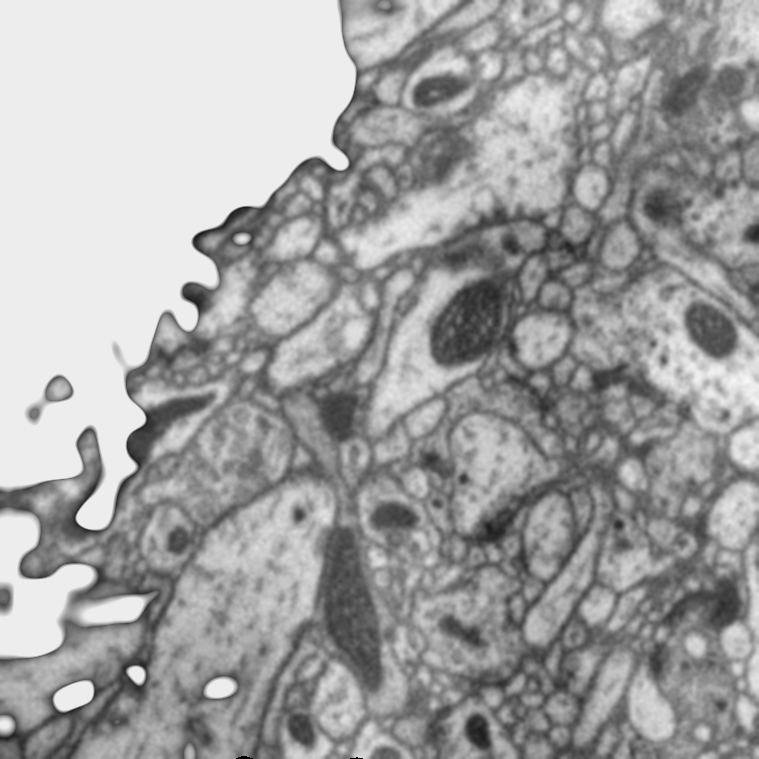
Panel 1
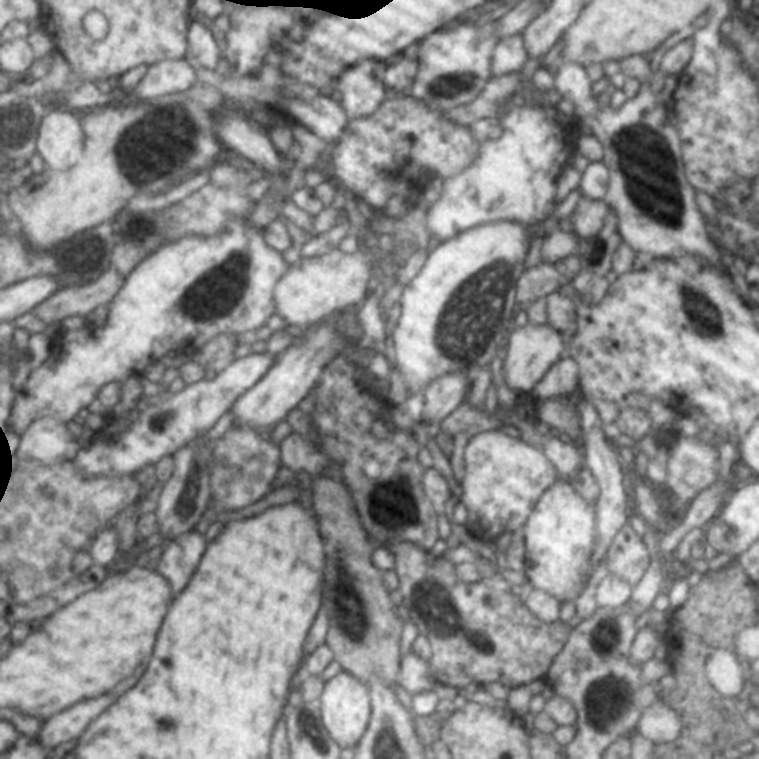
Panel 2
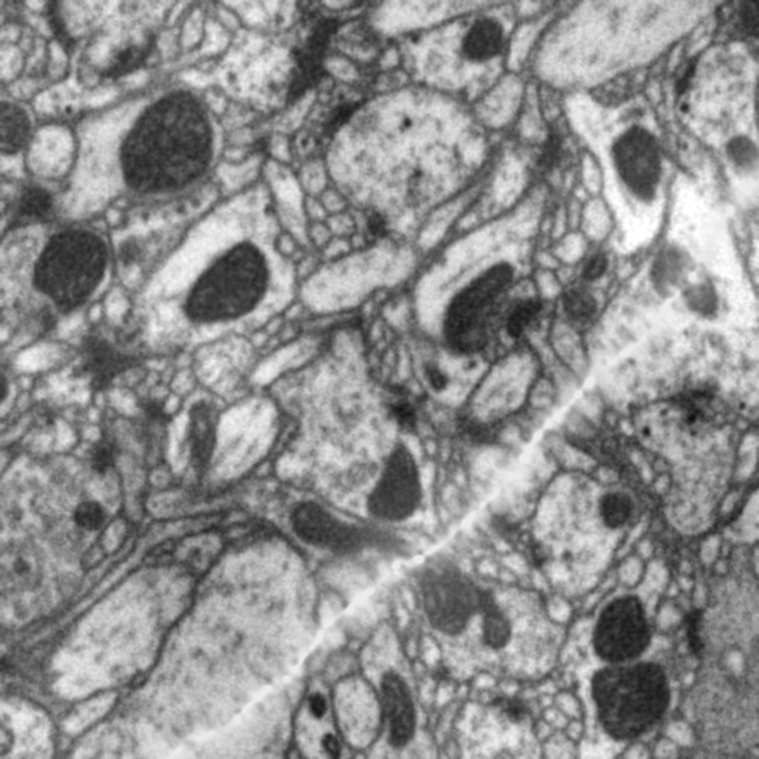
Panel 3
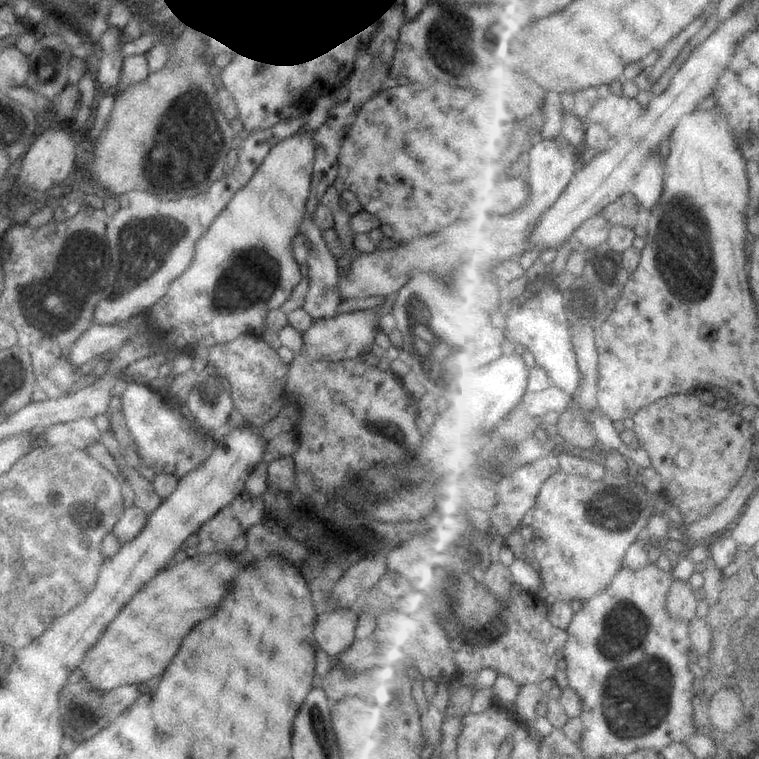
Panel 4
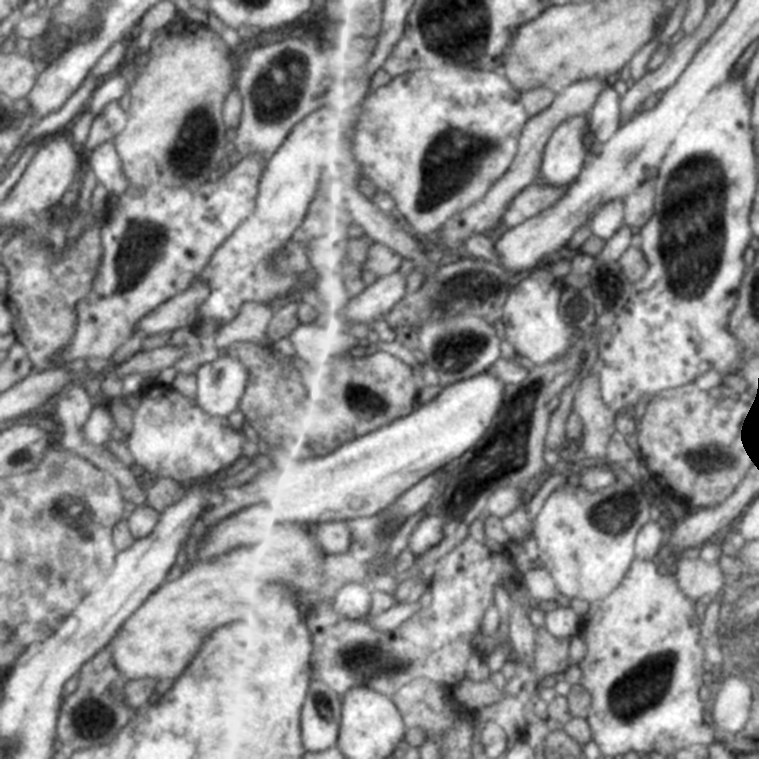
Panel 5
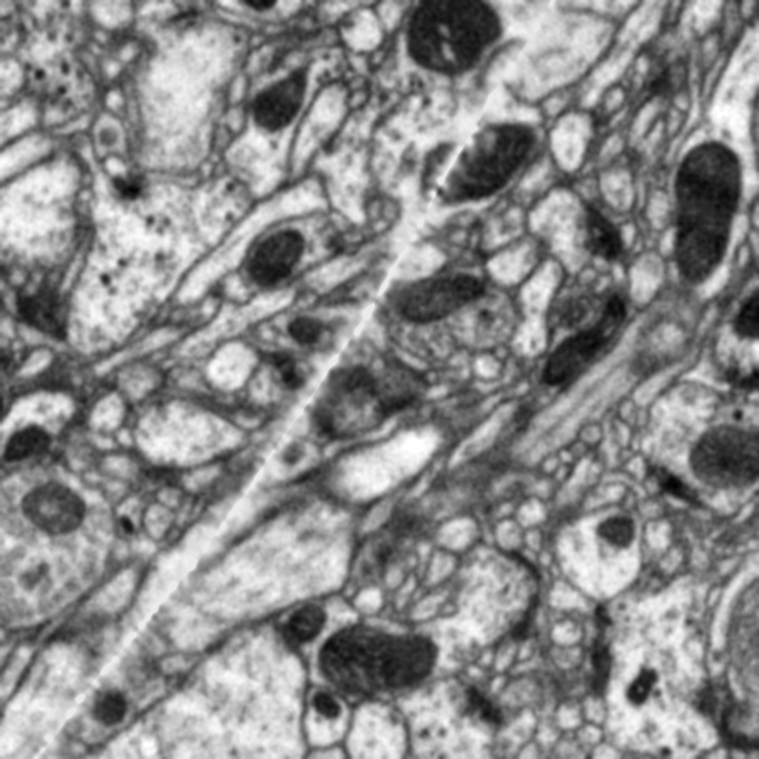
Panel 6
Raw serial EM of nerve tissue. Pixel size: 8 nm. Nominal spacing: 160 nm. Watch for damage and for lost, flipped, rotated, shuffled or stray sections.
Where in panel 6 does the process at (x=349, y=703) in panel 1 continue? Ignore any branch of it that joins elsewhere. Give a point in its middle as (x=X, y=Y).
(x=378, y=741)

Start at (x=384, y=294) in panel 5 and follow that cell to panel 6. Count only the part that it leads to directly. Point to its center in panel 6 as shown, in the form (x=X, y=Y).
(x=421, y=264)

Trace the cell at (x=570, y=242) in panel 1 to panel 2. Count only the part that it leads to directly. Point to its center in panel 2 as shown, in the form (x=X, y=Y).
(x=589, y=216)

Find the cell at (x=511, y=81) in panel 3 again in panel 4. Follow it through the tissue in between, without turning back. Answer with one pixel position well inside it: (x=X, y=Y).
(x=524, y=96)

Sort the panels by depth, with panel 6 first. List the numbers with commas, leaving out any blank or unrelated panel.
6, 5, 4, 3, 2, 1

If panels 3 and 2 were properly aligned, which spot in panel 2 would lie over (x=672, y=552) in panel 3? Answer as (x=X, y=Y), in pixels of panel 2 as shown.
(x=666, y=558)

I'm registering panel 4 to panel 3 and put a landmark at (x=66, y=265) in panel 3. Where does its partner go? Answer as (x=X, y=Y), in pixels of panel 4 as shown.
(x=71, y=266)

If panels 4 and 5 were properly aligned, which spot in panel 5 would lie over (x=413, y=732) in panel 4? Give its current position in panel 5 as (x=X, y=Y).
(x=413, y=729)

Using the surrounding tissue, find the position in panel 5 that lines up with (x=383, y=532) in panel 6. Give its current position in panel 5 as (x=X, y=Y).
(x=379, y=529)

